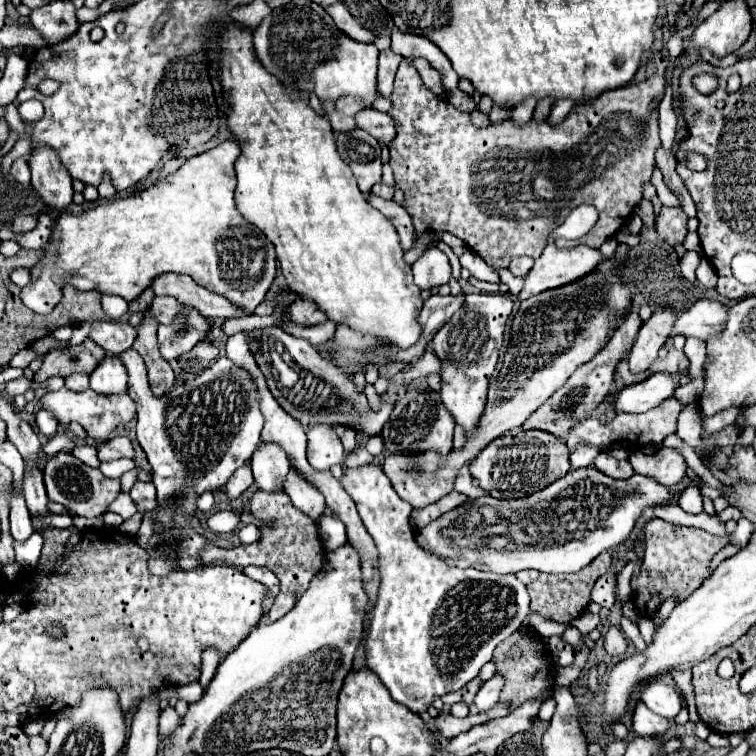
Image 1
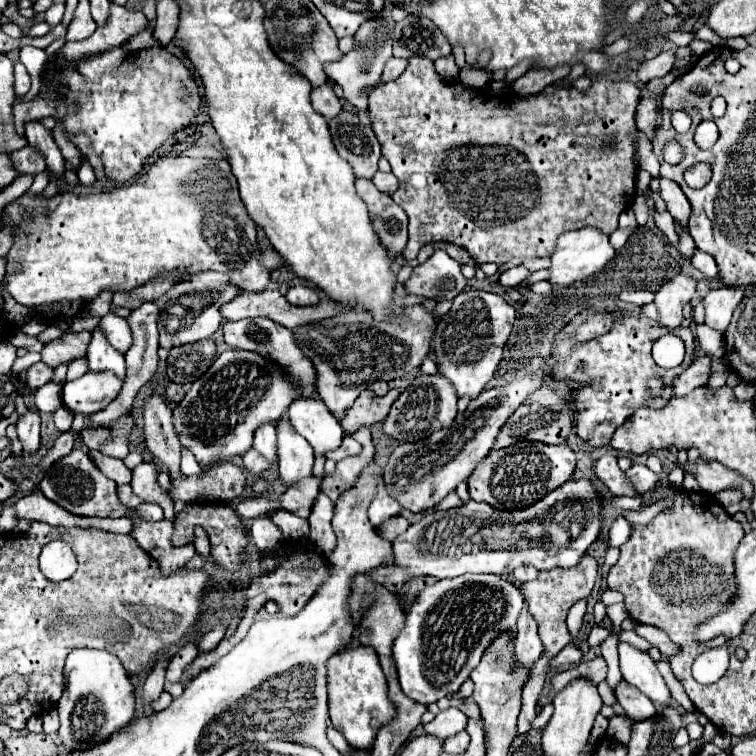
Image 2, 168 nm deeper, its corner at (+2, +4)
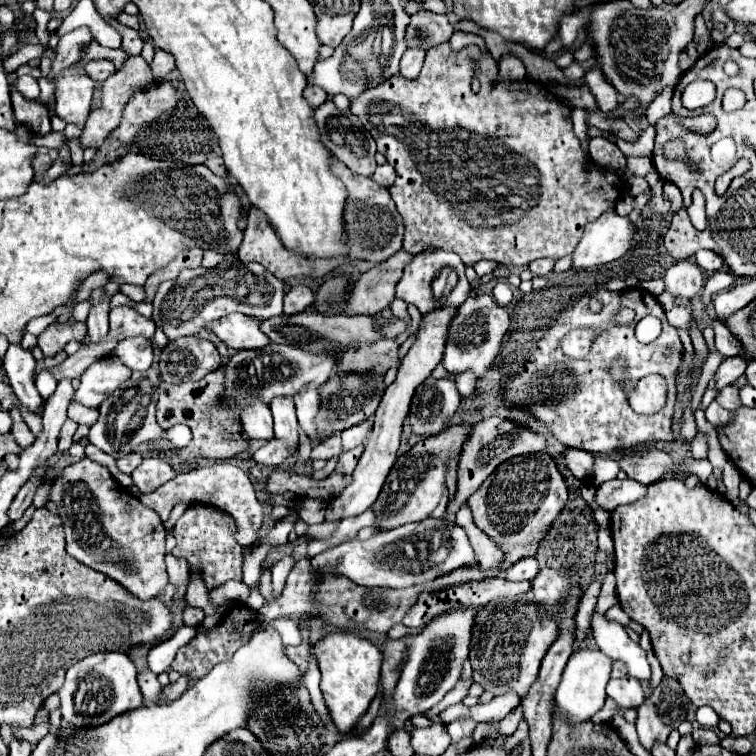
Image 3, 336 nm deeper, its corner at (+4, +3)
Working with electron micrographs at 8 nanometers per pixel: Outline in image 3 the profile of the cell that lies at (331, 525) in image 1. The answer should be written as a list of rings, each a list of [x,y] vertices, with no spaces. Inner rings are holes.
[[[430,517],[420,523],[408,523],[390,531],[380,531],[366,541],[354,539],[326,549],[310,559],[314,571],[344,575],[366,587],[406,589],[412,585],[430,585],[436,577],[468,565],[478,565],[476,551],[466,531],[446,517]]]

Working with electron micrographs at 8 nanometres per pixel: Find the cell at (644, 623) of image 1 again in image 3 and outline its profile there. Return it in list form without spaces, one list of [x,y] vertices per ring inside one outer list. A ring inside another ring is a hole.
[[[662,677],[654,693],[638,707],[636,729],[640,743],[646,751],[652,751],[654,743],[666,743],[670,731],[674,731],[688,715],[688,697],[678,681]]]

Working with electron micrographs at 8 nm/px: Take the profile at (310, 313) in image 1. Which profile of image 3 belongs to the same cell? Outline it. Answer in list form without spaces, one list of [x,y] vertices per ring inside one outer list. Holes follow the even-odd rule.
[[[296,285],[284,297],[284,313],[286,315],[296,315],[296,313],[304,311],[306,307],[310,307],[312,303],[314,303],[312,289],[306,287],[306,285]]]

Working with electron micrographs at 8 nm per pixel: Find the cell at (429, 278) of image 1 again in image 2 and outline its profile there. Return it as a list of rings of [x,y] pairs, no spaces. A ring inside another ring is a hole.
[[[436,250],[434,256],[418,264],[410,278],[404,282],[408,294],[418,294],[434,300],[452,300],[466,286],[466,278],[460,272],[460,264],[452,260],[444,250]],[[450,282],[450,290],[444,290],[444,284]]]

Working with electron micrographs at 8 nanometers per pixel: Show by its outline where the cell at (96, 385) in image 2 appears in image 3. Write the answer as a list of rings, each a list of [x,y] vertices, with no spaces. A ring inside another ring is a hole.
[[[104,357],[84,371],[72,401],[78,401],[86,407],[100,407],[104,397],[110,397],[130,375],[132,371],[116,357]]]

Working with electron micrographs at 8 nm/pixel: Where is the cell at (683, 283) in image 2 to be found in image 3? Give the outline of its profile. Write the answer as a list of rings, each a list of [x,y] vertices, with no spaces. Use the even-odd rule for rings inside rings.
[[[678,261],[664,275],[666,291],[676,299],[692,299],[704,287],[702,271],[690,261]]]

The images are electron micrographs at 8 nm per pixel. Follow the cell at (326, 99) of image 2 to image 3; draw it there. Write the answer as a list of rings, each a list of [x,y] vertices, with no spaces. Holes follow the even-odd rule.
[[[308,85],[308,87],[304,89],[304,97],[306,97],[306,101],[312,105],[312,109],[318,109],[318,107],[328,99],[326,91],[320,89],[318,85]]]

